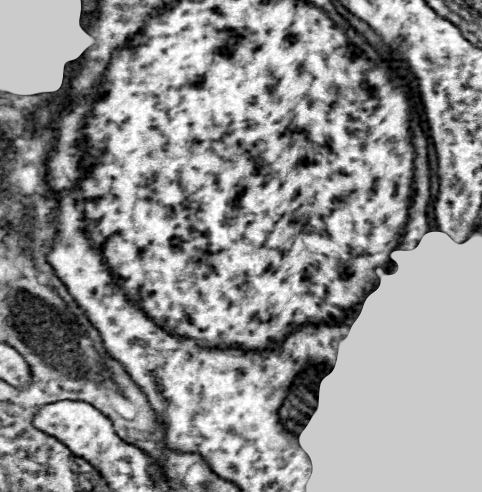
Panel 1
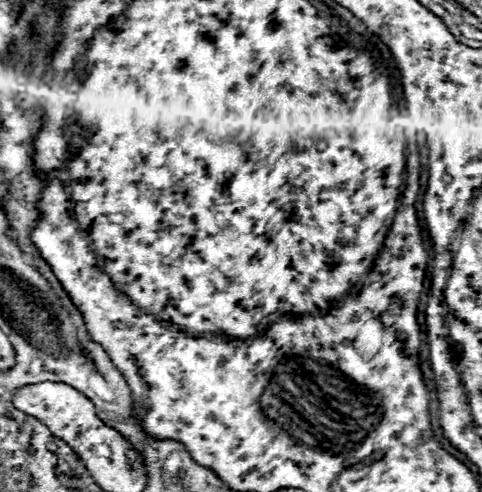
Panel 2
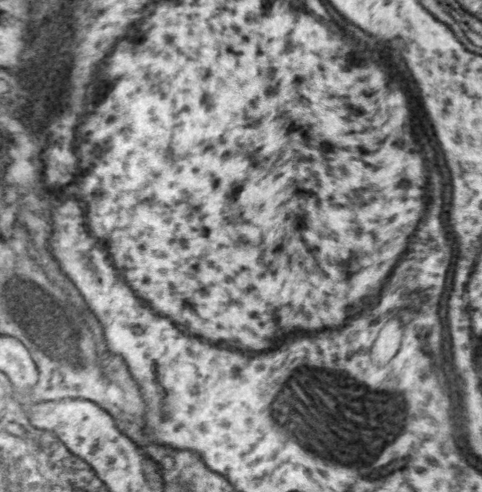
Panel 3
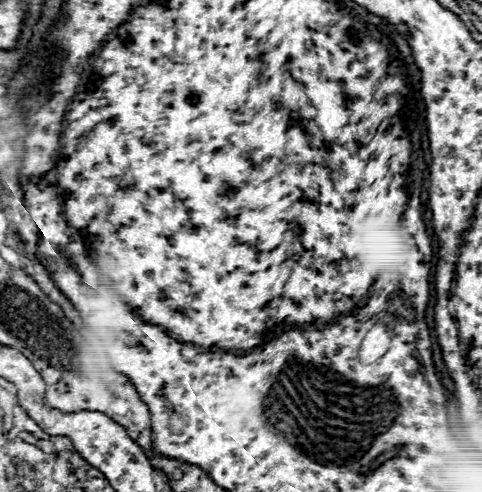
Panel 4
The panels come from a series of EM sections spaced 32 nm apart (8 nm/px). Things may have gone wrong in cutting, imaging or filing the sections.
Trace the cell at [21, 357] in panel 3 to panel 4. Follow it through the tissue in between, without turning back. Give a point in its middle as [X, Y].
[102, 442]

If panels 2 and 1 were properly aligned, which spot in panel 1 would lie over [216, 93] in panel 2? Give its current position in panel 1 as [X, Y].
[235, 106]

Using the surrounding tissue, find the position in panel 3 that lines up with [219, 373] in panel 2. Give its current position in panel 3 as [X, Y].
[233, 381]

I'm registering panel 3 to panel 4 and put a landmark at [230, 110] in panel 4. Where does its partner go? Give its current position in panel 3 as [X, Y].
[240, 114]

